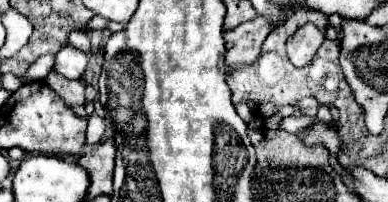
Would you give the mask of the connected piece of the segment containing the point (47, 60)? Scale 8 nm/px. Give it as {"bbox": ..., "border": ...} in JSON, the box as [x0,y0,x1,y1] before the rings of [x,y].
{"bbox":[24,55,55,81],"border":[[[42,55],[40,56],[27,70],[24,80],[31,81],[43,81],[53,69],[55,63],[55,55]]]}

